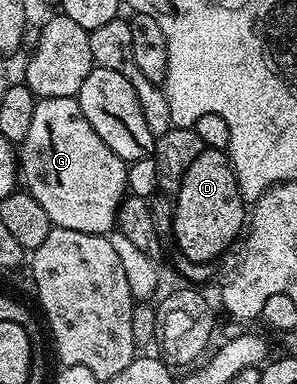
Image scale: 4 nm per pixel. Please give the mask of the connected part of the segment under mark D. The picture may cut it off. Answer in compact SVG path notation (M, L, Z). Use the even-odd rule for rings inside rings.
M203 150L186 169L183 179L177 184L177 190L179 196L175 199L175 220L171 227L175 230L178 254L190 263L207 265L235 238L238 240L245 227L245 196L239 191L239 182L228 152Z

